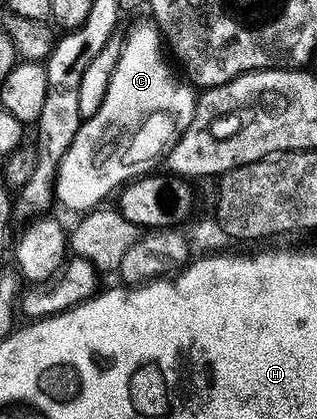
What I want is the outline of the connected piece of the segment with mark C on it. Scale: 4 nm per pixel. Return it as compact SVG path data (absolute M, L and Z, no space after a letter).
M150 20L143 21L140 25L135 25L131 29L131 34L125 37L125 44L123 46L123 53L119 57L119 65L113 71L113 79L107 88L107 98L101 103L101 107L97 111L97 115L86 118L83 126L79 129L79 134L73 139L73 147L65 155L65 159L59 165L59 172L55 175L55 200L60 206L64 205L67 209L72 209L78 215L86 215L93 209L100 208L104 204L103 201L111 192L122 190L124 186L132 181L138 181L139 178L145 177L156 172L155 164L162 162L164 158L170 154L171 150L175 148L176 143L185 135L185 131L189 131L189 127L195 118L195 110L197 108L197 89L194 84L188 83L182 76L175 77L175 73L171 70L172 62L169 60L168 54L165 52L165 38L159 31L159 26L152 23Z

